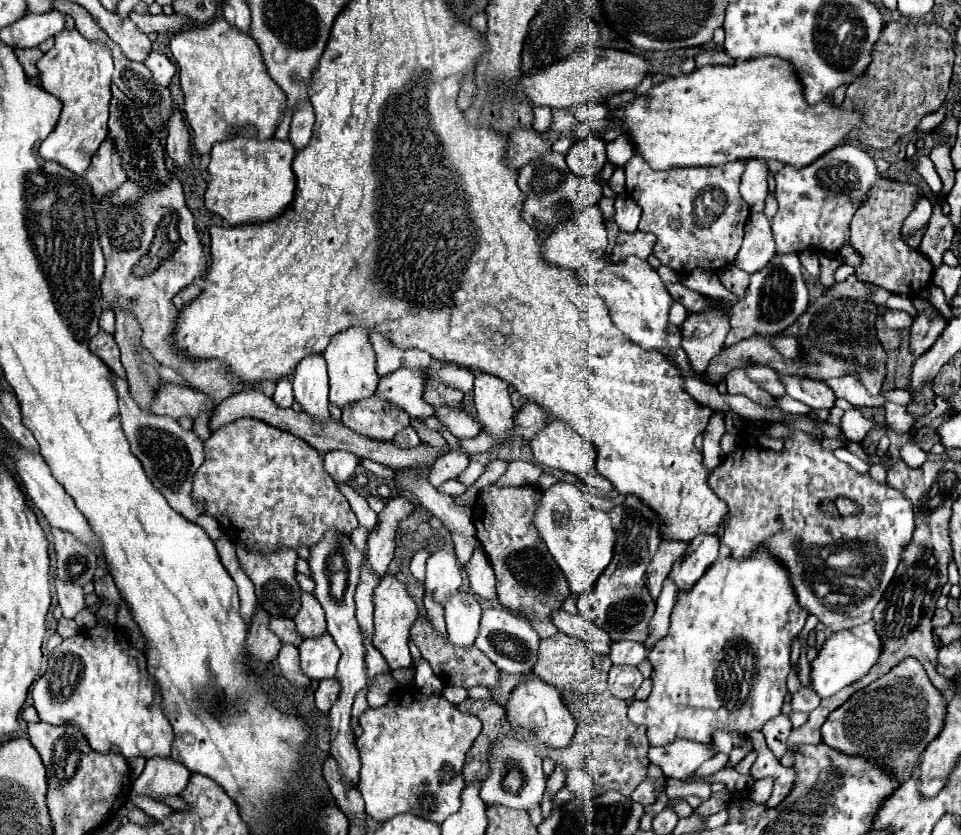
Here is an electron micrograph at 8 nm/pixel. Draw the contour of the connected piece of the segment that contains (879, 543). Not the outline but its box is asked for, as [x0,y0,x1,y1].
[708,415,912,633]

